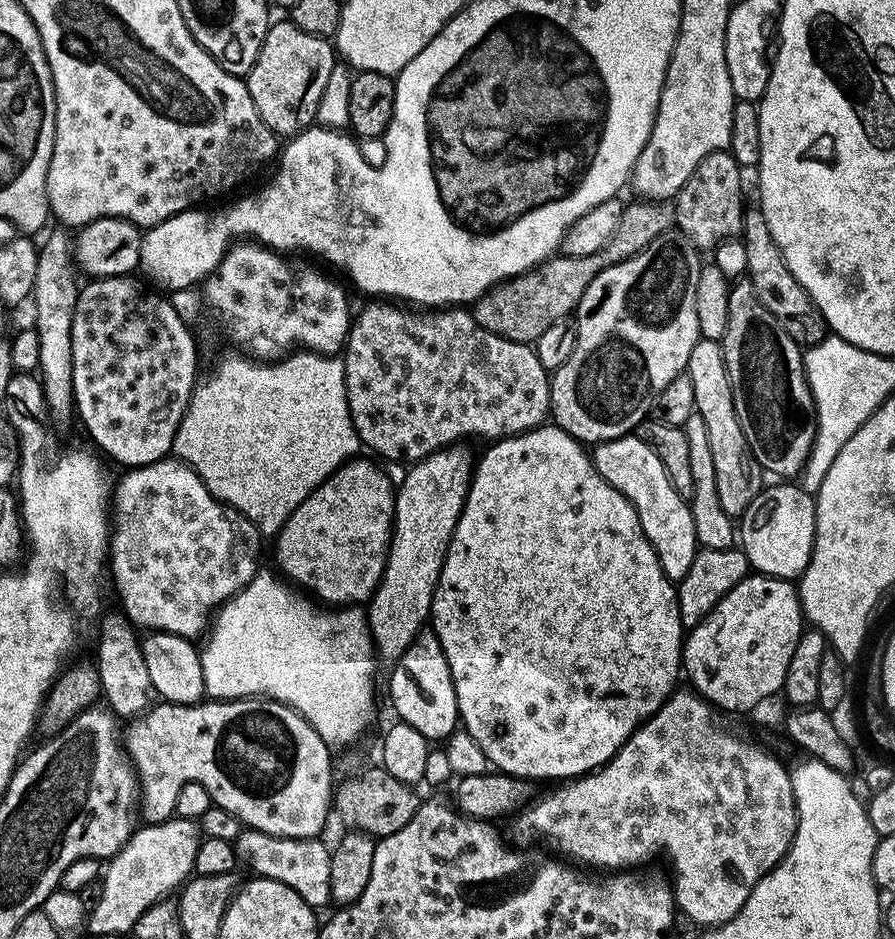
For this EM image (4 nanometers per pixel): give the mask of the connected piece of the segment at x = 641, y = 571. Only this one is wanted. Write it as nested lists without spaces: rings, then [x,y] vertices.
[[[545,422],[539,428],[518,436],[505,436],[485,448],[488,449],[481,456],[479,453],[475,461],[470,490],[446,550],[446,562],[432,599],[430,627],[436,632],[438,642],[442,642],[442,654],[450,666],[450,692],[456,695],[460,720],[469,738],[492,763],[489,765],[522,780],[567,782],[603,768],[677,687],[676,679],[682,676],[682,649],[686,639],[678,614],[677,585],[662,570],[658,554],[654,554],[654,546],[650,546],[632,503],[598,474],[585,445],[566,434],[566,430]]]

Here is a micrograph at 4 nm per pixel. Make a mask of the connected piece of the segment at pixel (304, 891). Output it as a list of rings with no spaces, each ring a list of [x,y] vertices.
[[[243,829],[239,831],[233,845],[237,861],[246,864],[257,877],[261,879],[274,880],[290,886],[302,897],[308,905],[315,908],[322,908],[322,905],[329,903],[329,884],[330,884],[330,858],[331,849],[324,844],[323,839],[283,839],[281,836],[268,835],[256,829]]]

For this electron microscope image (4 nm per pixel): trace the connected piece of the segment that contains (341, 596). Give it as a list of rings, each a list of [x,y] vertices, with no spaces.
[[[353,458],[344,463],[334,474],[330,474],[330,478],[326,478],[320,483],[301,502],[298,507],[290,514],[290,518],[283,526],[281,526],[278,535],[275,537],[276,543],[276,564],[275,567],[297,589],[303,590],[305,593],[311,594],[321,605],[324,606],[360,606],[372,599],[376,593],[376,588],[380,584],[380,579],[384,573],[386,566],[386,558],[388,557],[388,543],[392,541],[392,519],[396,513],[396,494],[394,491],[394,484],[388,481],[388,476],[379,468],[379,463],[371,464],[368,460],[360,460],[361,458]]]

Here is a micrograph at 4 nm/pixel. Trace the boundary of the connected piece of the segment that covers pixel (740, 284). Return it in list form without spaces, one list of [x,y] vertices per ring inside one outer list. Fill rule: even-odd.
[[[747,278],[736,280],[735,284],[729,287],[728,297],[730,298],[730,318],[726,318],[726,334],[722,341],[722,347],[726,362],[726,374],[730,378],[730,394],[734,398],[734,414],[738,414],[738,426],[742,426],[742,434],[746,434],[746,442],[765,473],[771,474],[773,472],[776,475],[773,477],[776,478],[799,477],[806,466],[812,443],[816,437],[816,417],[812,403],[812,391],[804,373],[804,352],[800,345],[794,342],[794,338],[790,338],[790,334],[786,334],[786,330],[782,330],[782,326],[778,326],[778,318],[774,318],[774,314],[770,314],[770,310],[766,310],[766,306],[762,306],[762,298],[758,298],[751,280]]]

